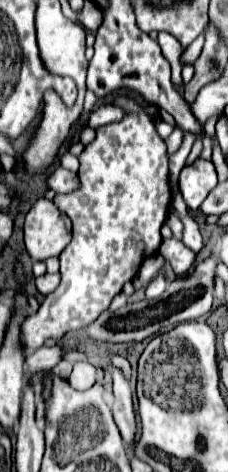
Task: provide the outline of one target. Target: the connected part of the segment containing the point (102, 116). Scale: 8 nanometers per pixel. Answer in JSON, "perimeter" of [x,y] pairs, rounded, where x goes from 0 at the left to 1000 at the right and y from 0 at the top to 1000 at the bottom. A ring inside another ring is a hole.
{"perimeter":[[[430,216],[430,225],[386,246],[386,267],[430,271],[430,267],[456,267],[474,258],[509,258],[526,250],[535,250],[535,237],[518,233],[513,225],[465,220],[465,216]]]}

